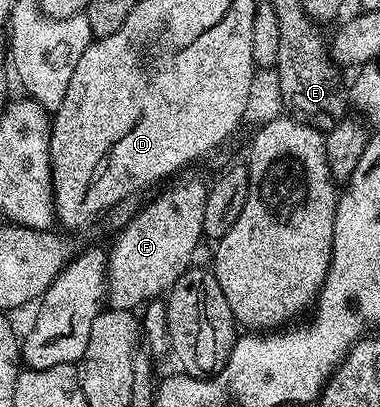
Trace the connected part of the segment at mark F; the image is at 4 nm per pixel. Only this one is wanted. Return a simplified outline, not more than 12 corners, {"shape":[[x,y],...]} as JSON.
{"shape":[[187,177],[118,230],[112,309],[162,298],[204,240],[208,182]]}

